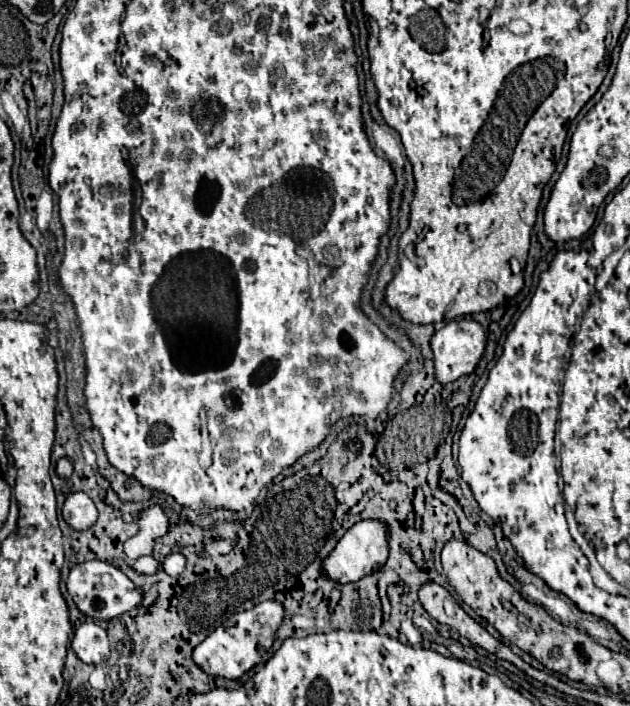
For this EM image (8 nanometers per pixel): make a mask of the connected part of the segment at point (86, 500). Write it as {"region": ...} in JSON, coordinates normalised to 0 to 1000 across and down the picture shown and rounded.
{"region":[[[113,697],[103,705],[100,717],[100,734],[116,751],[135,751],[151,742],[154,737],[154,720],[148,708],[135,697]]]}

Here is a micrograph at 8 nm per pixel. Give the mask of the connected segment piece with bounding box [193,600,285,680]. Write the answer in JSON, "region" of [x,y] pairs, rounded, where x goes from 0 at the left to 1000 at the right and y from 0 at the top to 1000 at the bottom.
{"region":[[[424,850],[408,856],[398,864],[370,870],[357,884],[351,884],[341,895],[335,895],[310,921],[306,935],[316,941],[316,946],[335,958],[354,958],[363,963],[383,960],[389,952],[395,952],[405,941],[414,938],[417,926],[430,918],[437,907],[437,895],[446,887],[452,875],[452,861],[440,850]]]}

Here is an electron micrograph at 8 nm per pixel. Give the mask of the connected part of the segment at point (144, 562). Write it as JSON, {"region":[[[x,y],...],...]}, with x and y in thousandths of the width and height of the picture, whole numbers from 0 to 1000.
{"region":[[[224,788],[224,790],[214,793],[211,805],[214,805],[214,810],[221,810],[221,813],[246,813],[249,805],[252,805],[252,796],[249,796],[243,788]]]}

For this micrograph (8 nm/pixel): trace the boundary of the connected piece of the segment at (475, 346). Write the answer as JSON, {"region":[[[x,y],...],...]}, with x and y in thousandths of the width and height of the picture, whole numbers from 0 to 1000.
{"region":[[[725,450],[725,453],[710,456],[684,479],[694,538],[700,544],[713,544],[713,541],[722,541],[725,535],[732,535],[735,530],[748,530],[754,524],[754,518],[760,516],[760,510],[767,507],[770,484],[773,484],[770,467],[757,453],[751,453],[751,450]]]}

